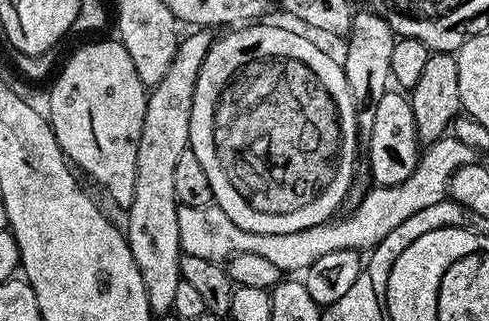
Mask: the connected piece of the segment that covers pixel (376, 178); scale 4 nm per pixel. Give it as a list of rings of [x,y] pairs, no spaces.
[[[385,92],[383,96],[376,98],[373,105],[371,135],[367,139],[369,173],[373,176],[373,185],[398,185],[405,179],[411,179],[423,152],[417,140],[412,100],[404,92],[393,92]]]

